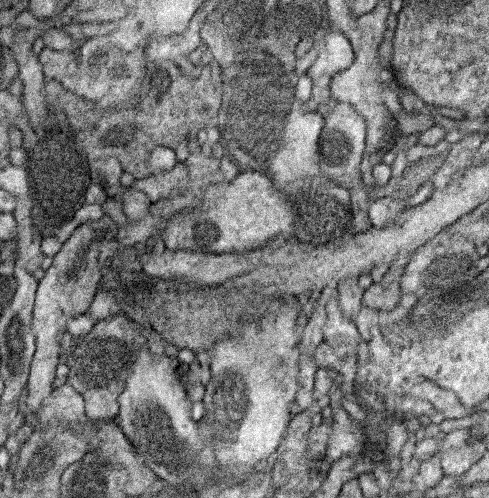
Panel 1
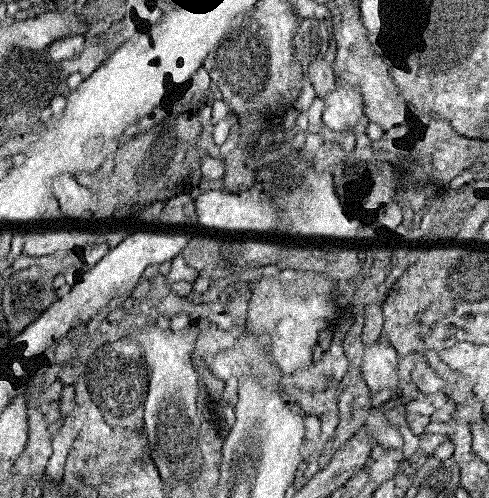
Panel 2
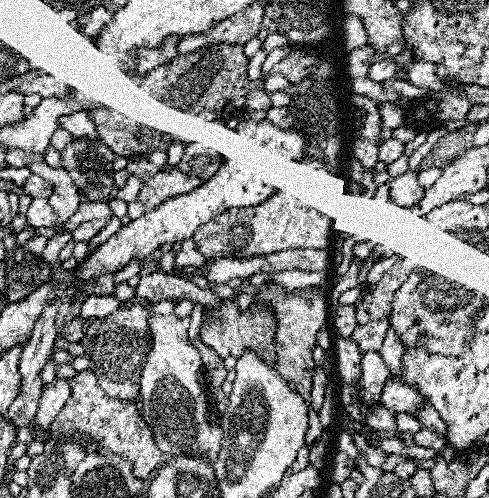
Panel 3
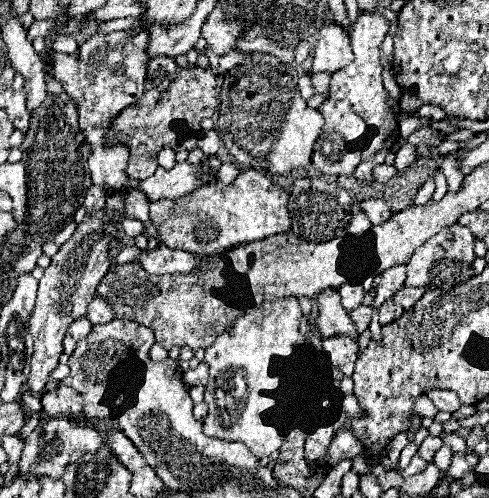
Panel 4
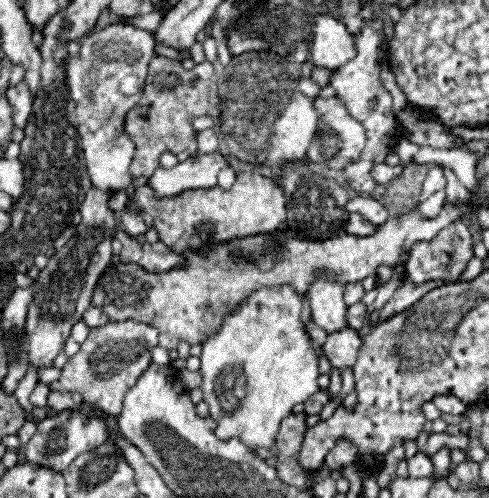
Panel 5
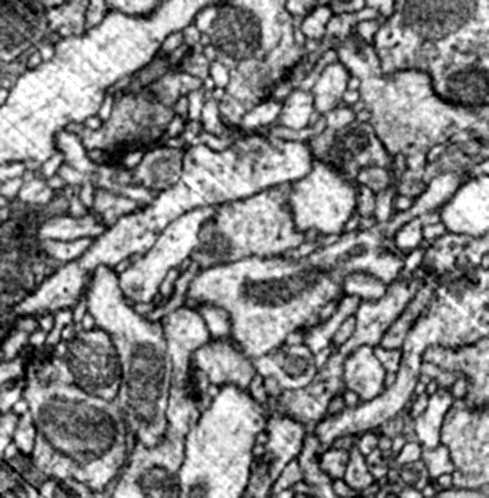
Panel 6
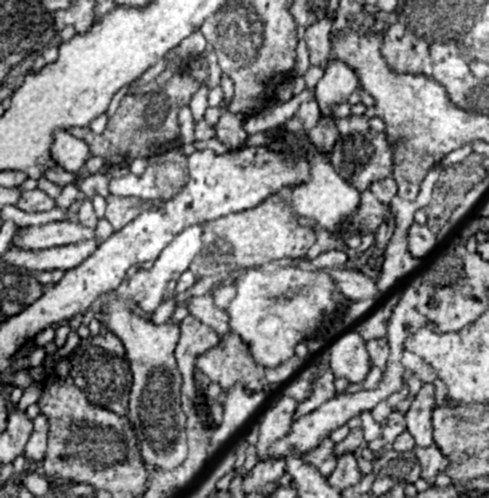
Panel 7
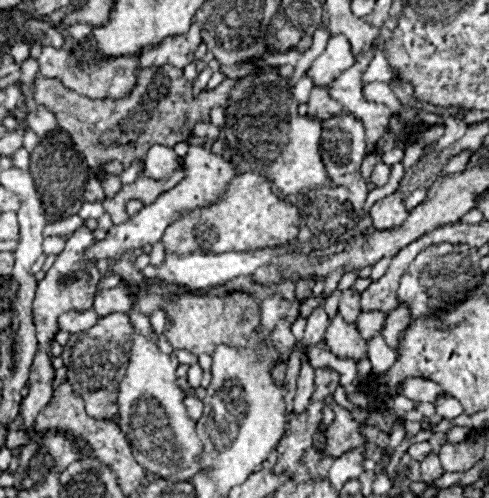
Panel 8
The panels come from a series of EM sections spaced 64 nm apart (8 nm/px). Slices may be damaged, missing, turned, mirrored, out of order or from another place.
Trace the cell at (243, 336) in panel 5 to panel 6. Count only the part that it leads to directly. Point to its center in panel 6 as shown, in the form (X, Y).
(220, 449)

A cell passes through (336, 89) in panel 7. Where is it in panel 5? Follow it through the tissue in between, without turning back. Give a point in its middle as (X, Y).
(334, 45)

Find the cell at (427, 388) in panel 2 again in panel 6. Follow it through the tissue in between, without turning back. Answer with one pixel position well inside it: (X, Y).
(390, 359)

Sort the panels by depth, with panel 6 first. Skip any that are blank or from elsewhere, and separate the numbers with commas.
6, 7, 2, 3, 8, 1, 4, 5

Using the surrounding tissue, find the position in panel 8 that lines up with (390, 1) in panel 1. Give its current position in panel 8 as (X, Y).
(390, 1)

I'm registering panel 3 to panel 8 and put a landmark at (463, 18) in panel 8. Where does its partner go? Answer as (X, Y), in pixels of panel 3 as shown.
(487, 6)

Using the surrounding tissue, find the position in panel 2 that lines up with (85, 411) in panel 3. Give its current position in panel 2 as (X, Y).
(94, 449)

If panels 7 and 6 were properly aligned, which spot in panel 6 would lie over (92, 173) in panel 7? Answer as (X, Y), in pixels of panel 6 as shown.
(85, 167)

